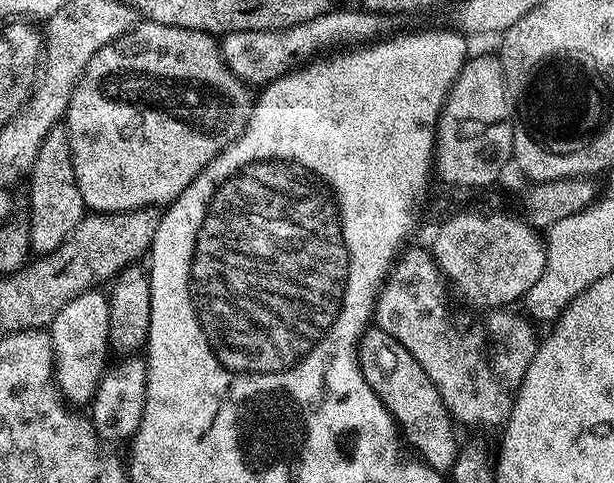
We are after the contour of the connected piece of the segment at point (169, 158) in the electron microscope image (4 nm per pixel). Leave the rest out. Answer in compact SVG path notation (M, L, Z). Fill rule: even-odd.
M149 21L139 22L114 43L100 49L88 61L84 73L78 78L74 92L70 95L70 104L66 106L64 126L70 132L70 148L72 149L72 165L76 173L76 185L82 194L87 208L94 213L108 211L131 211L141 207L158 207L169 205L188 189L188 185L205 169L222 151L231 134L230 126L238 119L238 106L246 99L247 88L235 75L226 68L216 44L215 36L204 31L193 31L172 25L160 25Z

